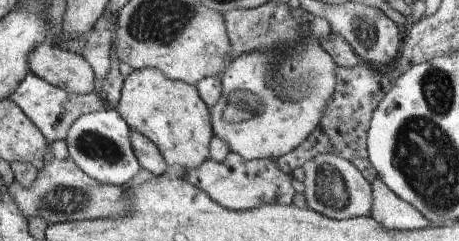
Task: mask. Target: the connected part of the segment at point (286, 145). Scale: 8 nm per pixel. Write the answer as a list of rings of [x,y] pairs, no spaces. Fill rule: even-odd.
[[[305,34],[305,36],[302,36],[301,42],[296,43],[295,46],[290,44],[289,46],[275,47],[274,50],[256,51],[253,54],[239,55],[229,65],[221,80],[221,97],[210,110],[212,112],[213,131],[216,132],[217,139],[220,139],[229,148],[230,152],[240,155],[243,159],[249,161],[254,159],[275,160],[297,149],[302,143],[309,142],[309,138],[313,138],[312,135],[316,132],[317,126],[319,126],[321,118],[323,118],[323,114],[329,110],[327,106],[329,106],[329,102],[331,102],[337,86],[337,64],[332,56],[319,44],[319,40],[315,40],[314,36]]]

